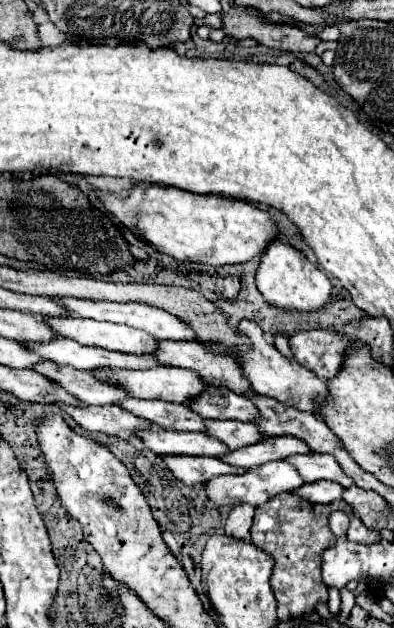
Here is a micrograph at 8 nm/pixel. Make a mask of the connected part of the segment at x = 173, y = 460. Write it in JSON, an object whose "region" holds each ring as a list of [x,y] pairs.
{"region":[[[162,455],[164,463],[172,471],[172,475],[186,483],[186,485],[196,485],[204,483],[212,477],[226,475],[226,473],[244,473],[240,467],[232,467],[216,457],[192,457],[192,455]]]}

